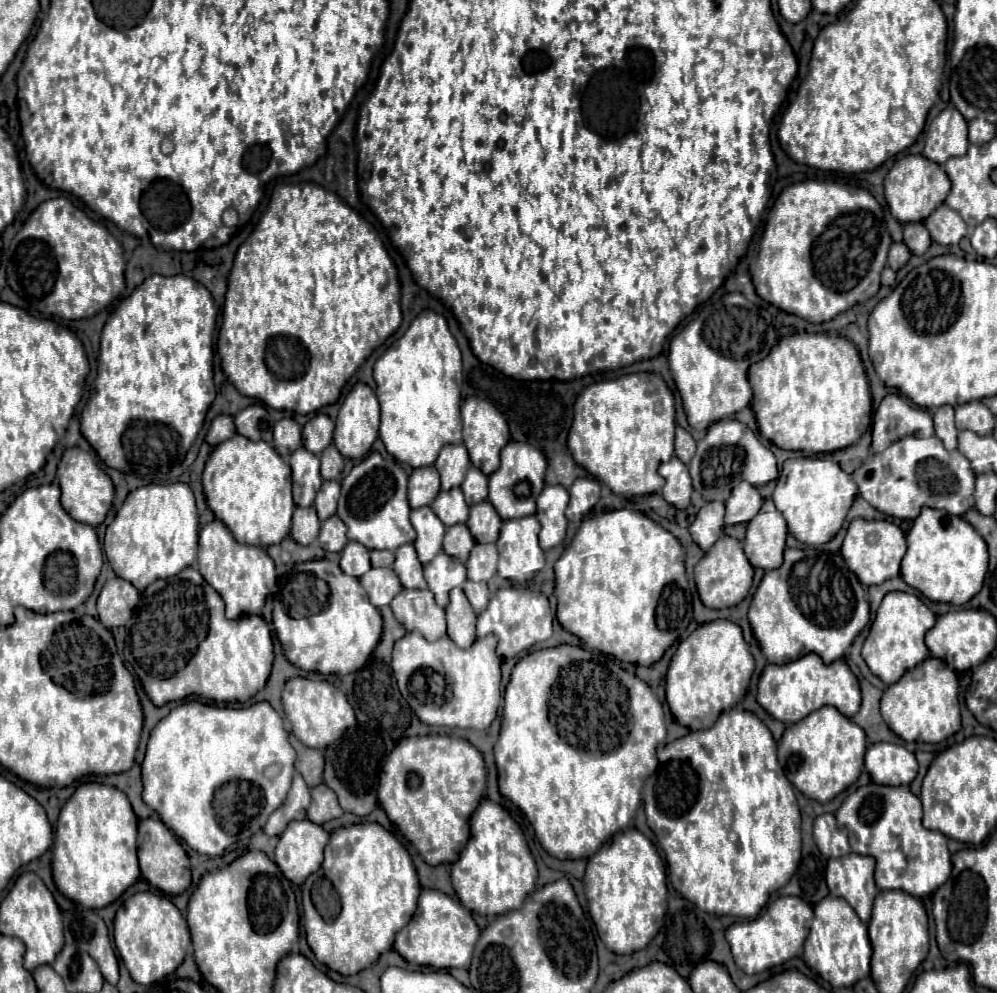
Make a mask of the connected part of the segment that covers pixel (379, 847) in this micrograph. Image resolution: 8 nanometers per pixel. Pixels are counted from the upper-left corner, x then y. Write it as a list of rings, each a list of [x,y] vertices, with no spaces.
[[[355,824],[333,832],[329,844],[325,846],[323,874],[329,882],[335,882],[335,888],[339,890],[339,898],[343,902],[343,910],[339,912],[339,918],[335,918],[335,922],[323,922],[323,918],[313,912],[313,906],[305,906],[307,942],[321,964],[327,964],[341,976],[351,976],[369,968],[383,952],[391,950],[395,934],[411,920],[415,912],[421,886],[409,852],[401,842],[397,842],[391,832],[387,832],[379,824]]]

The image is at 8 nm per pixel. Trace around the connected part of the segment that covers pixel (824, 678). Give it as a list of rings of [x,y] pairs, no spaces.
[[[805,654],[803,658],[775,666],[767,664],[759,678],[757,702],[779,722],[793,724],[803,720],[807,714],[821,706],[835,706],[843,716],[851,718],[861,706],[861,690],[859,680],[845,664],[845,660],[835,660],[831,664],[823,664],[817,654]]]

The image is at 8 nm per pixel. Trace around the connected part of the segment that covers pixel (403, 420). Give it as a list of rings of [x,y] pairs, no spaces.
[[[421,312],[397,340],[397,348],[377,358],[373,376],[381,404],[379,436],[393,458],[411,468],[423,468],[435,462],[443,446],[461,442],[461,350],[441,314]]]

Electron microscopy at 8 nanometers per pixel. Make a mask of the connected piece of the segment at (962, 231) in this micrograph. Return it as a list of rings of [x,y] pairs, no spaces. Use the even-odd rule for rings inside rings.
[[[941,204],[923,224],[927,226],[933,242],[941,246],[955,246],[961,242],[961,238],[967,236],[965,222],[945,204]]]

